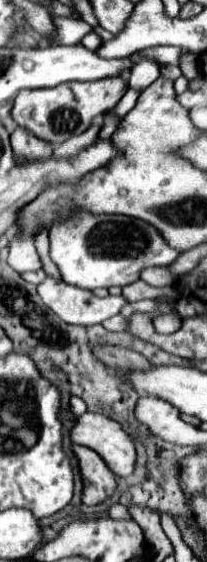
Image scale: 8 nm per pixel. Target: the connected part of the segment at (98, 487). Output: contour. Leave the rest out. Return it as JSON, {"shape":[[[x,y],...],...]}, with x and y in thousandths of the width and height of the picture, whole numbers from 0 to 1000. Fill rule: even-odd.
{"shape":[[[362,792],[353,795],[382,835],[401,845],[401,895],[411,899],[478,899],[507,888],[527,888],[565,870],[565,852],[546,838],[507,827],[507,820],[430,795]]]}

